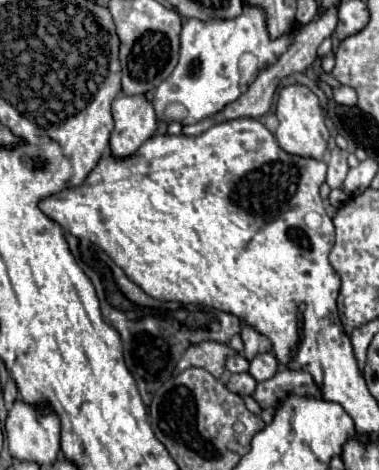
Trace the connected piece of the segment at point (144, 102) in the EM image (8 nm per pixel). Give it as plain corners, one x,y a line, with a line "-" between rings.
119,94
113,100
113,120
111,154
119,158
131,156
157,130
155,108
143,94

